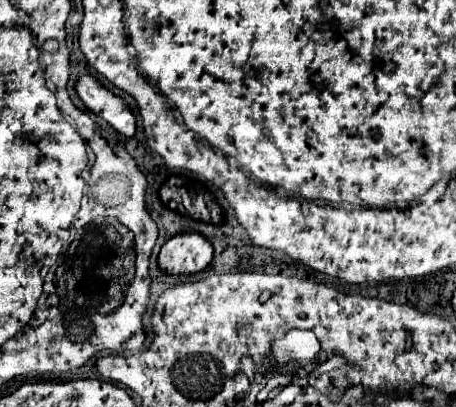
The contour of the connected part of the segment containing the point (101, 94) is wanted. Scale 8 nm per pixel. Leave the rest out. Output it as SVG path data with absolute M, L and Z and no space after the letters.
M90 74L82 76L76 84L76 92L90 112L104 118L120 134L124 136L136 134L136 118L128 104L110 90L106 90L94 76Z

